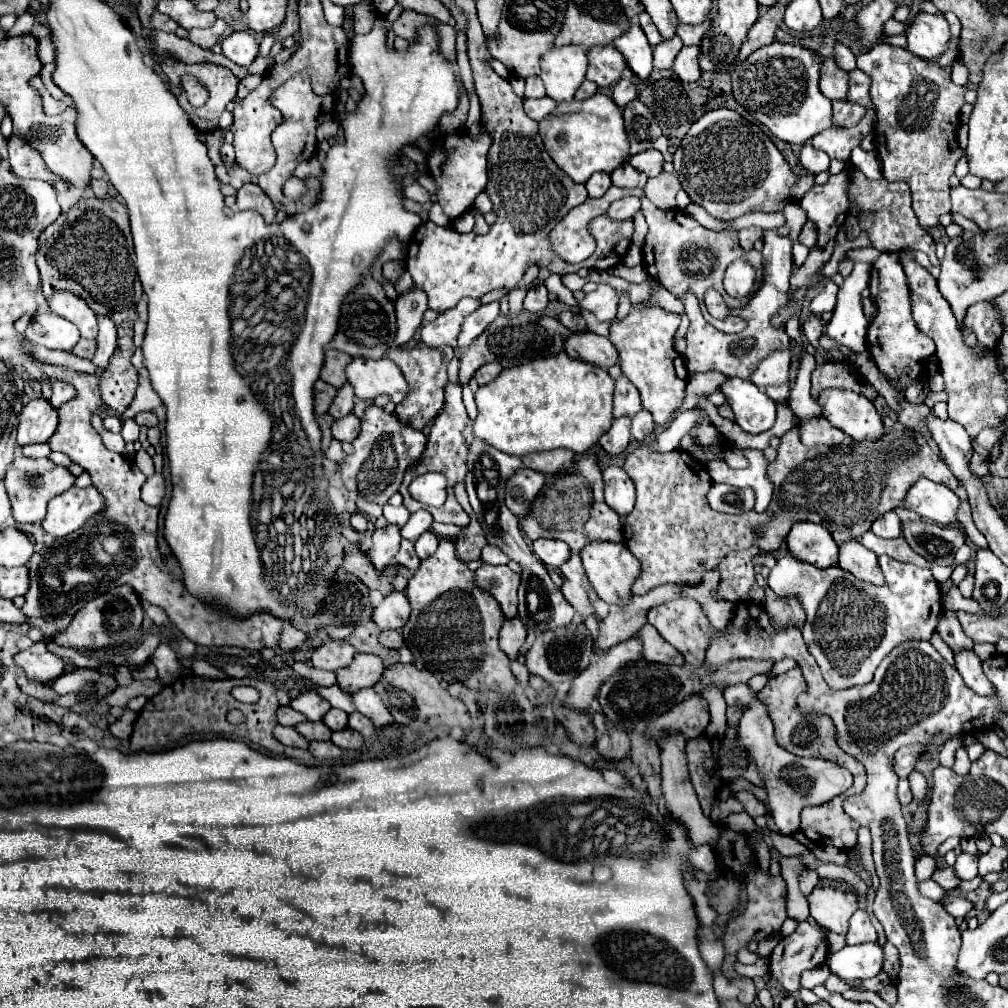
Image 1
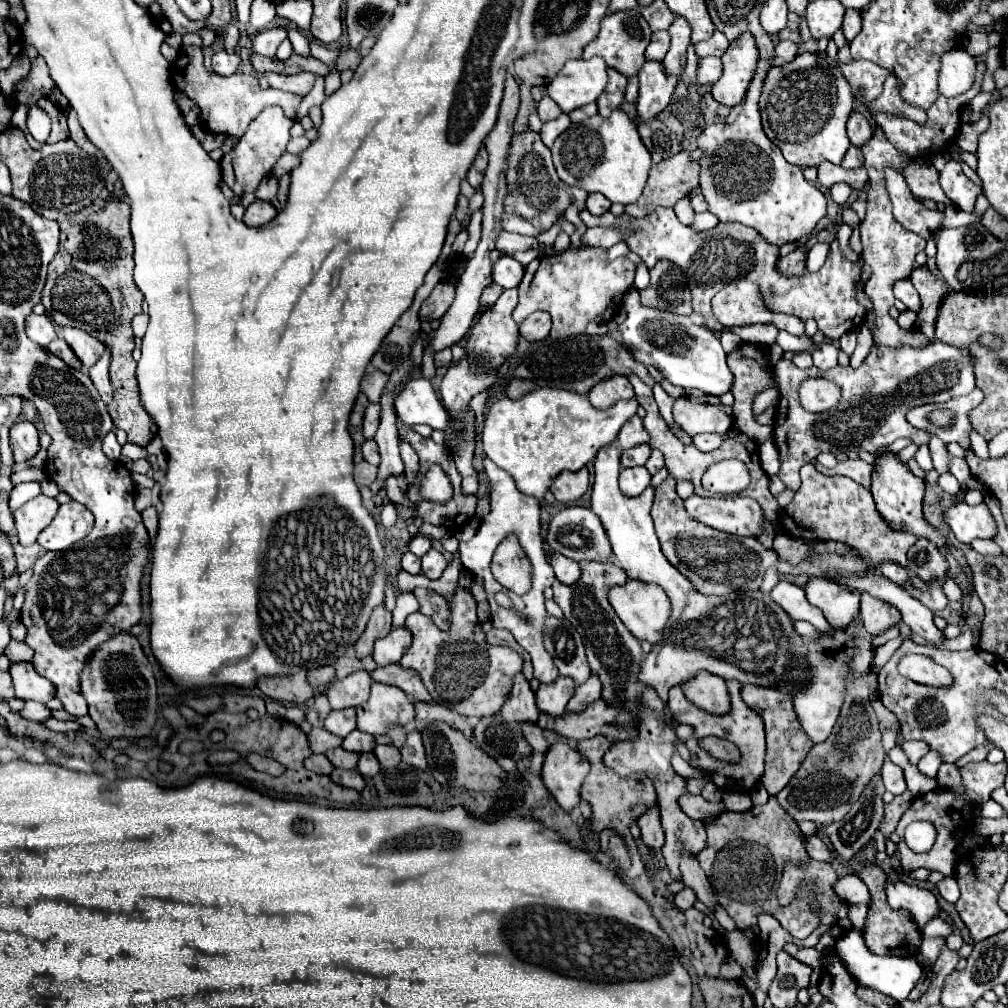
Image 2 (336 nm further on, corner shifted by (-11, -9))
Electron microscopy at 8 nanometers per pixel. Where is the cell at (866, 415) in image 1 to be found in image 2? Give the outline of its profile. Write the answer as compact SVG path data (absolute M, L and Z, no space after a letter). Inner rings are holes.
M878 453L878 461L874 467L874 475L872 475L872 485L870 491L874 495L874 503L876 503L876 511L880 513L880 517L888 523L890 529L900 529L900 531L908 531L916 537L924 537L930 539L934 545L938 545L940 551L944 551L946 545L946 537L942 533L938 533L926 519L922 513L922 497L924 497L924 481L918 479L908 465L904 465L902 461L896 459L894 453Z

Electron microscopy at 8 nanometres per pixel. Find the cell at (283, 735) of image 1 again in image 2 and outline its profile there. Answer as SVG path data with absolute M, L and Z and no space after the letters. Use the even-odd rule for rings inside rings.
M310 755L306 761L304 761L306 769L318 773L318 775L330 775L332 773L332 763L326 759L326 755Z

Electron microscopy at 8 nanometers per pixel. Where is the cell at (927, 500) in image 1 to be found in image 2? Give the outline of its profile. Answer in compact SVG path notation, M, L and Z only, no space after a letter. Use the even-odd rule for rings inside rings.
M960 501L946 511L946 523L952 529L952 533L956 535L956 539L966 545L970 545L976 537L994 539L998 533L996 521L994 521L990 509L986 507L986 503L972 507L972 505Z

